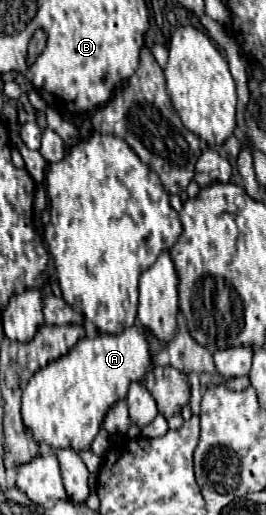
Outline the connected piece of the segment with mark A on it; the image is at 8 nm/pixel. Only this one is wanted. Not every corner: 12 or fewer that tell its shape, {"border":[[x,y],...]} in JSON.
{"border":[[137,327],[83,337],[21,399],[35,443],[91,447],[151,367]]}

